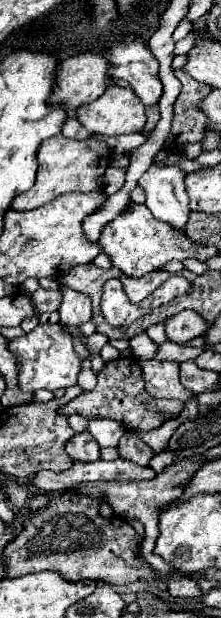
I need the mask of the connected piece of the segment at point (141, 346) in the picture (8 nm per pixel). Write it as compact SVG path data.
M139 334L139 336L131 338L129 340L129 346L137 354L137 358L141 358L141 360L151 360L153 354L157 352L157 346L149 340L147 334Z

